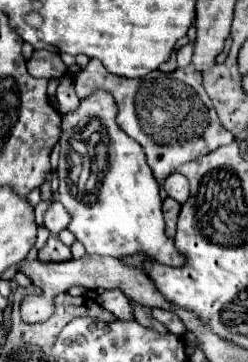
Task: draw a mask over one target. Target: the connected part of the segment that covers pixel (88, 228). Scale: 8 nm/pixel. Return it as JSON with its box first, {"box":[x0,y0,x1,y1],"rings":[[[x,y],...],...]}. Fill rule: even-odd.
{"box":[57,92,183,266],"rings":[[[95,92],[95,96],[89,96],[87,100],[79,100],[77,110],[63,114],[59,144],[61,144],[59,166],[57,166],[59,202],[71,214],[71,224],[67,228],[85,246],[87,254],[121,258],[135,252],[145,252],[151,260],[157,260],[161,264],[173,264],[173,266],[183,264],[183,256],[177,252],[173,240],[165,236],[159,184],[145,160],[143,148],[115,124],[115,100],[111,100],[109,92]],[[93,116],[101,120],[101,124],[107,128],[107,134],[109,134],[109,172],[103,178],[103,190],[97,194],[97,202],[83,204],[83,202],[75,202],[67,186],[69,164],[65,156],[69,150],[69,140],[71,140],[67,132],[75,132],[77,126],[85,126],[87,120]]]}

